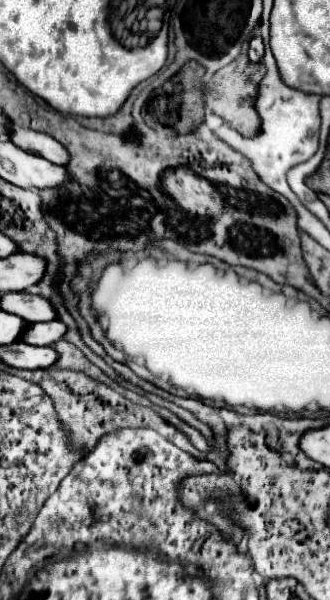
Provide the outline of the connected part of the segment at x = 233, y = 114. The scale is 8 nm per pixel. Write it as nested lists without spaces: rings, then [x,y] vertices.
[[[243,47],[241,55],[219,69],[215,75],[205,79],[205,105],[219,117],[223,117],[231,127],[235,127],[245,137],[255,137],[261,129],[259,113],[255,113],[255,97],[259,93],[259,83],[265,77],[265,67],[261,63],[251,63],[247,57],[247,47]]]

